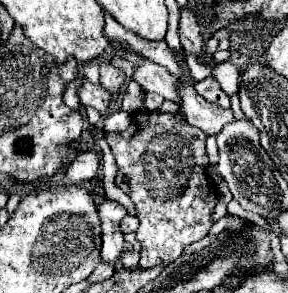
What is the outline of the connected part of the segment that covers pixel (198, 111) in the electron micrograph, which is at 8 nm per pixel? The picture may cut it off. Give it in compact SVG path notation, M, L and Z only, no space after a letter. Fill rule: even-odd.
M181 84L179 92L181 92L181 100L183 100L181 112L185 114L185 120L191 126L201 128L207 136L217 136L225 124L235 120L231 110L217 108L217 104L209 104L203 96L199 96L195 92L195 88L191 84Z

